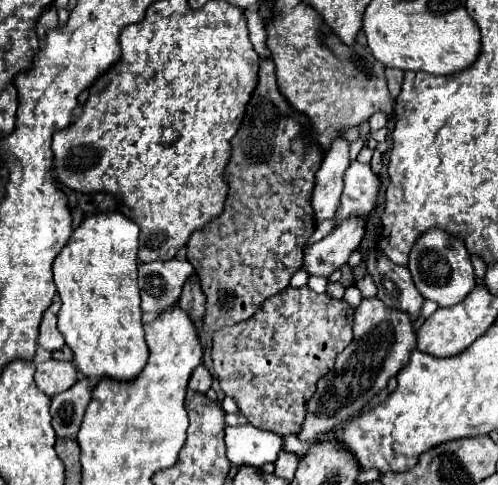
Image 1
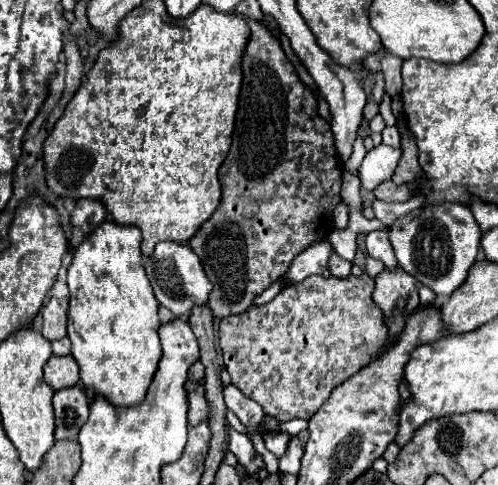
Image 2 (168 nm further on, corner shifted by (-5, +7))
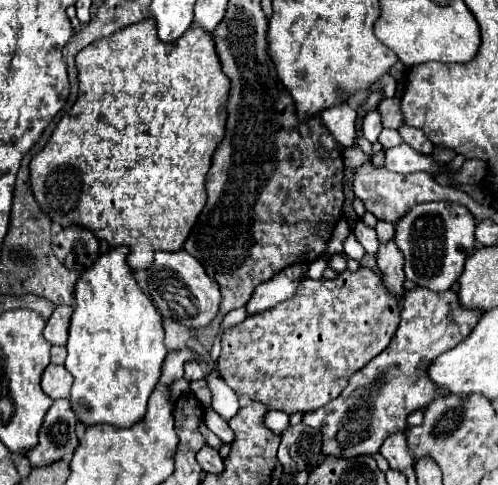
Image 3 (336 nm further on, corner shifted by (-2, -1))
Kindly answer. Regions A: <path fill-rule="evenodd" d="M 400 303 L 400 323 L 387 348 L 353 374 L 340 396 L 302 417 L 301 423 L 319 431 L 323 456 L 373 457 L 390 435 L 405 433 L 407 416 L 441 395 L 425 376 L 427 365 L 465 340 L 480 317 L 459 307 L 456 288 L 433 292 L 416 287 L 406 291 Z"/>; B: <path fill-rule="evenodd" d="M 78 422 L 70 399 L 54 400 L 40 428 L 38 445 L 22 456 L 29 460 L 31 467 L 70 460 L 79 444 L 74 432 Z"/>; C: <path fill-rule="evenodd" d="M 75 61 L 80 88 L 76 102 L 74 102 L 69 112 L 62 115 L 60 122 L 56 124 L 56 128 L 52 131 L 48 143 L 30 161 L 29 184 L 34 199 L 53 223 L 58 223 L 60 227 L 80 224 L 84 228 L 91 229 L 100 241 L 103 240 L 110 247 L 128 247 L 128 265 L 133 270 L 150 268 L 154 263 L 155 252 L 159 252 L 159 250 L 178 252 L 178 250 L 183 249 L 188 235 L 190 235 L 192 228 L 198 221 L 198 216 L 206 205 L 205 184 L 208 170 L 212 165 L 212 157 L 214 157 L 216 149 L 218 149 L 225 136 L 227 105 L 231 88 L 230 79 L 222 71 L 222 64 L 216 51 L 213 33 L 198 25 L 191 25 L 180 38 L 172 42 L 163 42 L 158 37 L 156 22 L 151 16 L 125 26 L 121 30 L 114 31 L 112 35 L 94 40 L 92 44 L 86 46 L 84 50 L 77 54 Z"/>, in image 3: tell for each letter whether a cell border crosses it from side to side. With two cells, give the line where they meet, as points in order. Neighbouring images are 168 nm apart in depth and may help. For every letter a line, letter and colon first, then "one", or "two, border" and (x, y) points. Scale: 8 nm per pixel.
A: one
B: one
C: one

